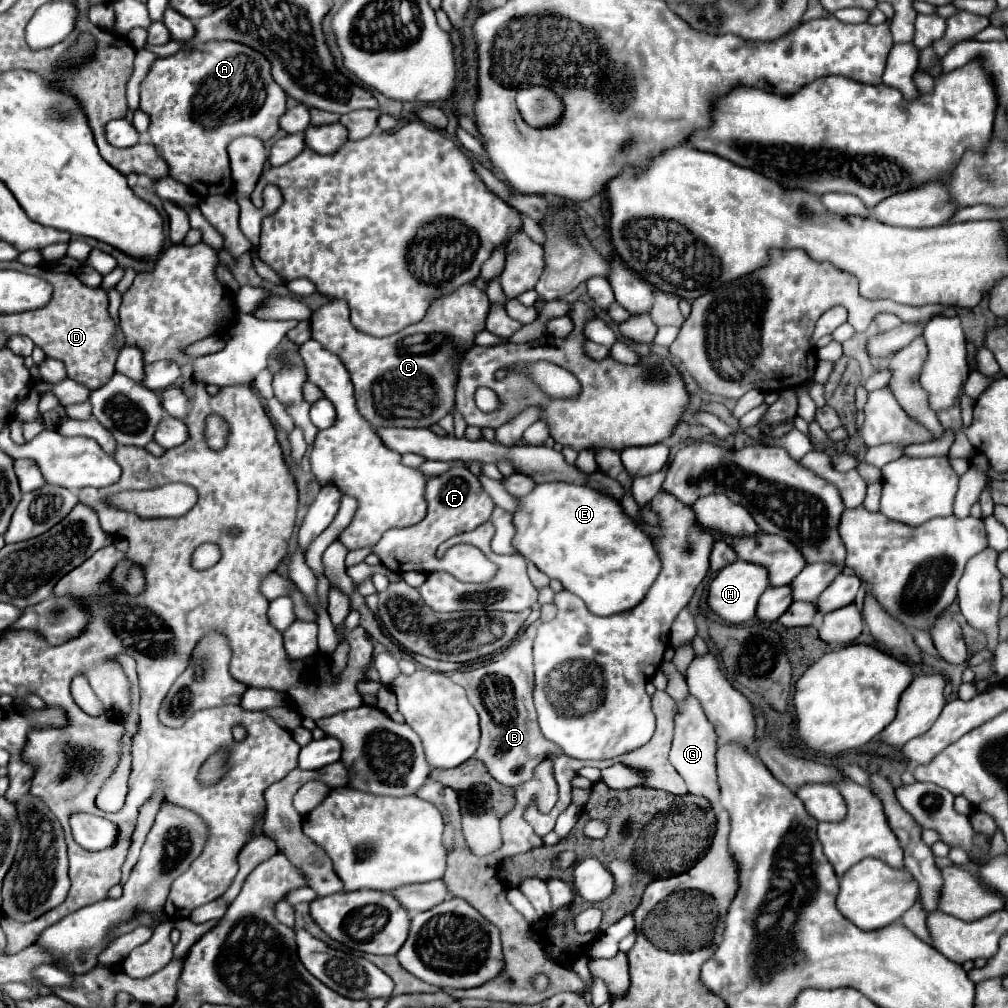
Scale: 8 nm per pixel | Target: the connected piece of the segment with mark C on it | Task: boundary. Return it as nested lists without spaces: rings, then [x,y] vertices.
[[[468,282],[454,290],[452,294],[434,298],[428,306],[426,316],[404,328],[402,332],[386,338],[374,338],[368,334],[358,332],[350,318],[348,306],[344,300],[330,300],[322,308],[312,314],[312,338],[320,342],[326,350],[336,354],[346,370],[350,372],[356,396],[358,412],[372,424],[372,426],[406,426],[406,428],[430,428],[432,424],[440,422],[448,412],[454,408],[456,384],[458,384],[458,366],[464,356],[464,350],[474,346],[476,336],[486,330],[486,318],[490,312],[490,300],[486,294],[476,288],[474,282]]]

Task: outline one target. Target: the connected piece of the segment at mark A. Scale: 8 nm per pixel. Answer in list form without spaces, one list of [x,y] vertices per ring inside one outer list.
[[[212,40],[212,42],[190,42],[188,46],[182,46],[176,54],[168,56],[168,58],[156,58],[156,62],[152,64],[150,72],[146,74],[142,86],[140,86],[140,108],[150,116],[150,126],[148,126],[148,134],[150,134],[150,142],[156,146],[156,152],[164,158],[164,162],[168,164],[168,170],[170,170],[170,176],[188,186],[189,189],[194,190],[200,198],[205,198],[212,195],[224,195],[230,194],[234,190],[234,184],[232,182],[232,172],[230,172],[230,158],[228,158],[228,144],[238,138],[238,136],[254,136],[254,138],[260,138],[262,142],[270,140],[276,132],[278,132],[278,118],[284,114],[286,110],[286,92],[274,82],[272,78],[272,72],[270,72],[270,60],[246,46],[246,44],[240,44],[240,42],[232,42],[232,40]]]

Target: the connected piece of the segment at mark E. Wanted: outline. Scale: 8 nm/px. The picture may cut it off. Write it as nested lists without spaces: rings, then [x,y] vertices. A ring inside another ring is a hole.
[[[538,484],[534,494],[520,500],[514,524],[514,548],[532,560],[538,570],[558,578],[566,590],[580,596],[596,616],[630,610],[644,598],[644,592],[660,572],[660,560],[648,534],[622,512],[616,500],[588,486]]]

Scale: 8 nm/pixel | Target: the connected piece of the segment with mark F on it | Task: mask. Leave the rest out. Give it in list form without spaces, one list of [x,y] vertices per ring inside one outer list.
[[[454,466],[446,470],[440,476],[432,476],[426,480],[426,504],[428,512],[426,518],[414,526],[408,528],[394,528],[388,530],[378,544],[372,546],[372,554],[380,558],[380,562],[392,570],[392,572],[436,572],[440,570],[438,560],[436,560],[436,548],[462,532],[474,530],[482,522],[486,522],[492,514],[494,502],[488,496],[488,492],[482,488],[480,480],[466,468],[466,466]]]

